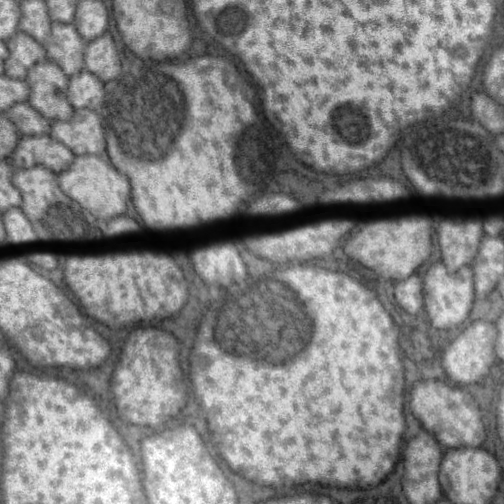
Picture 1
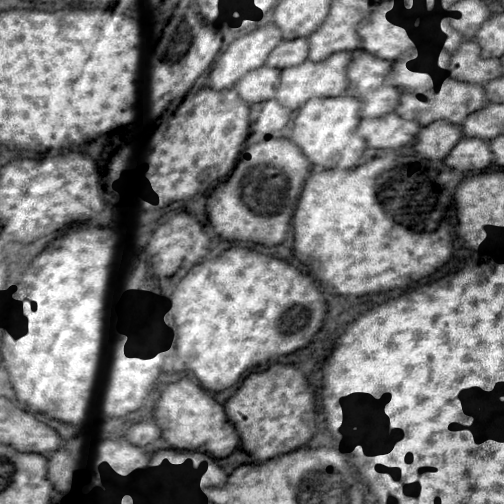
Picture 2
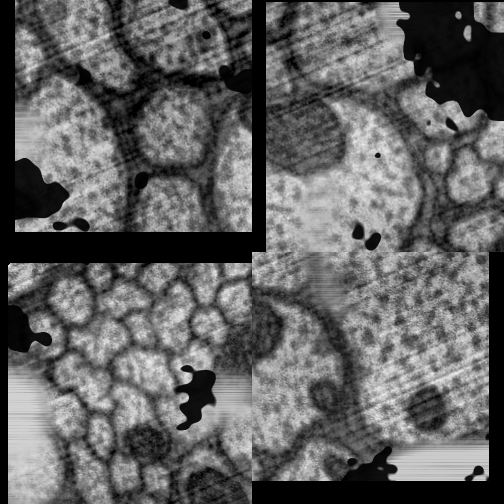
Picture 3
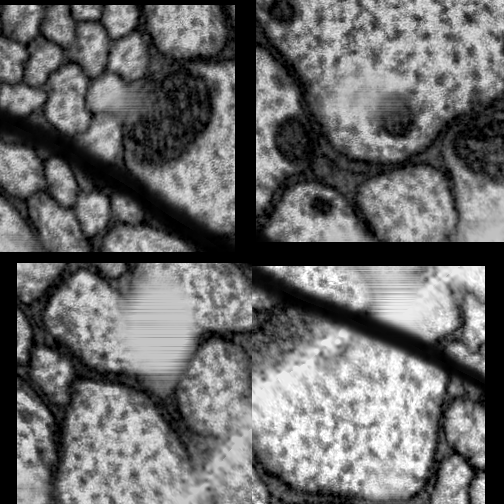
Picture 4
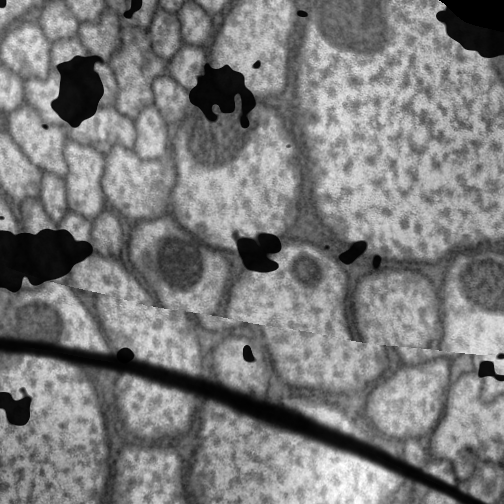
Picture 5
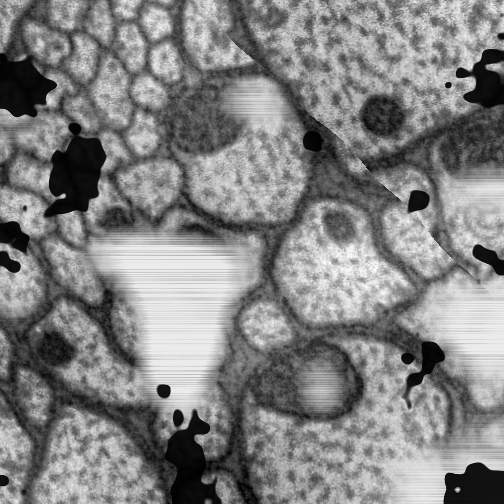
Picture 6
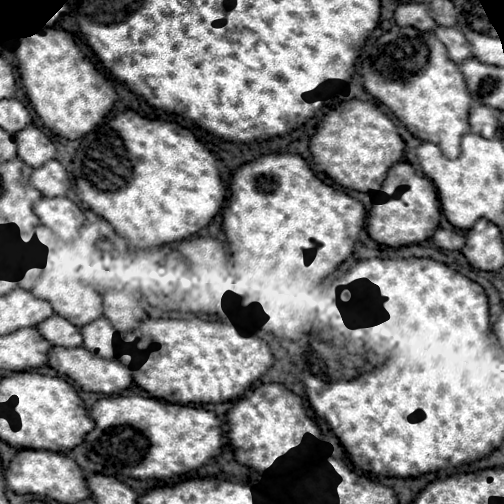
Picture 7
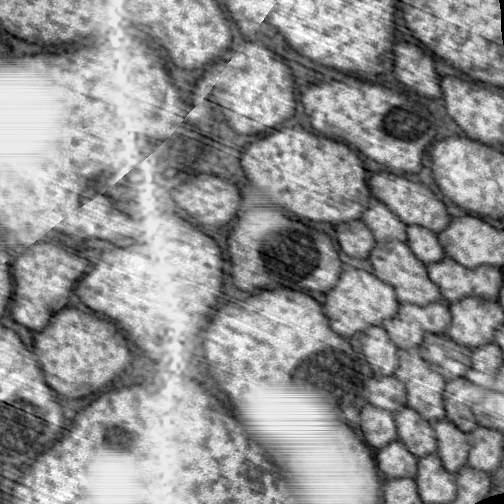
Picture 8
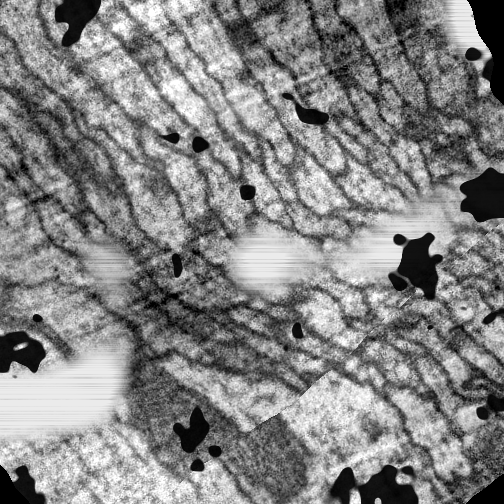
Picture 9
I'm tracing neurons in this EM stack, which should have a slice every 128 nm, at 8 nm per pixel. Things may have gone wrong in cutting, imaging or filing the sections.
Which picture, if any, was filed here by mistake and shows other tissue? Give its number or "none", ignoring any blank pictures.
9

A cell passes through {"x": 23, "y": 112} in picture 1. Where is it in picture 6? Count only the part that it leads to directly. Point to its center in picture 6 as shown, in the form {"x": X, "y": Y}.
{"x": 78, "y": 108}

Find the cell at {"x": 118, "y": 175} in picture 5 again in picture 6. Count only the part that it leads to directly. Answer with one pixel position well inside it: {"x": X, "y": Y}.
{"x": 152, "y": 186}

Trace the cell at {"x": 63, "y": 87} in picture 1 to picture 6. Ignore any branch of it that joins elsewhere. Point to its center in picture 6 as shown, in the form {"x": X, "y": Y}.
{"x": 108, "y": 92}

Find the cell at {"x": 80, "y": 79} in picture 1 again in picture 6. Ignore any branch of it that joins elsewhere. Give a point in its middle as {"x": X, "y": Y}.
{"x": 147, "y": 92}

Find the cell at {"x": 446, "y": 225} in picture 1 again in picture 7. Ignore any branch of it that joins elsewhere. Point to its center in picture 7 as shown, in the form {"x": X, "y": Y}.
{"x": 480, "y": 183}

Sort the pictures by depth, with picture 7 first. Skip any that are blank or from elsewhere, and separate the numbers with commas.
7, 5, 2, 8, 6, 3, 4, 1

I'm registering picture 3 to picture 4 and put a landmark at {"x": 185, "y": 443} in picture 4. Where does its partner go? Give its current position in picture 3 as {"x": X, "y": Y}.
{"x": 131, "y": 161}

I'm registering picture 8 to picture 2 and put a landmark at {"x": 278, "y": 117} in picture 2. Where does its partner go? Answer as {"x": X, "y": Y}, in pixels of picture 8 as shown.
{"x": 361, "y": 249}

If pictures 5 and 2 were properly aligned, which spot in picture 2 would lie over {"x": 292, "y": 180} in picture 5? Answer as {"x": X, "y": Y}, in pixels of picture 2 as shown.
{"x": 383, "y": 279}

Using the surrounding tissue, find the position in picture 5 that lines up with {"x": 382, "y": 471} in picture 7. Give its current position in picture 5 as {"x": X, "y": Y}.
{"x": 199, "y": 503}

